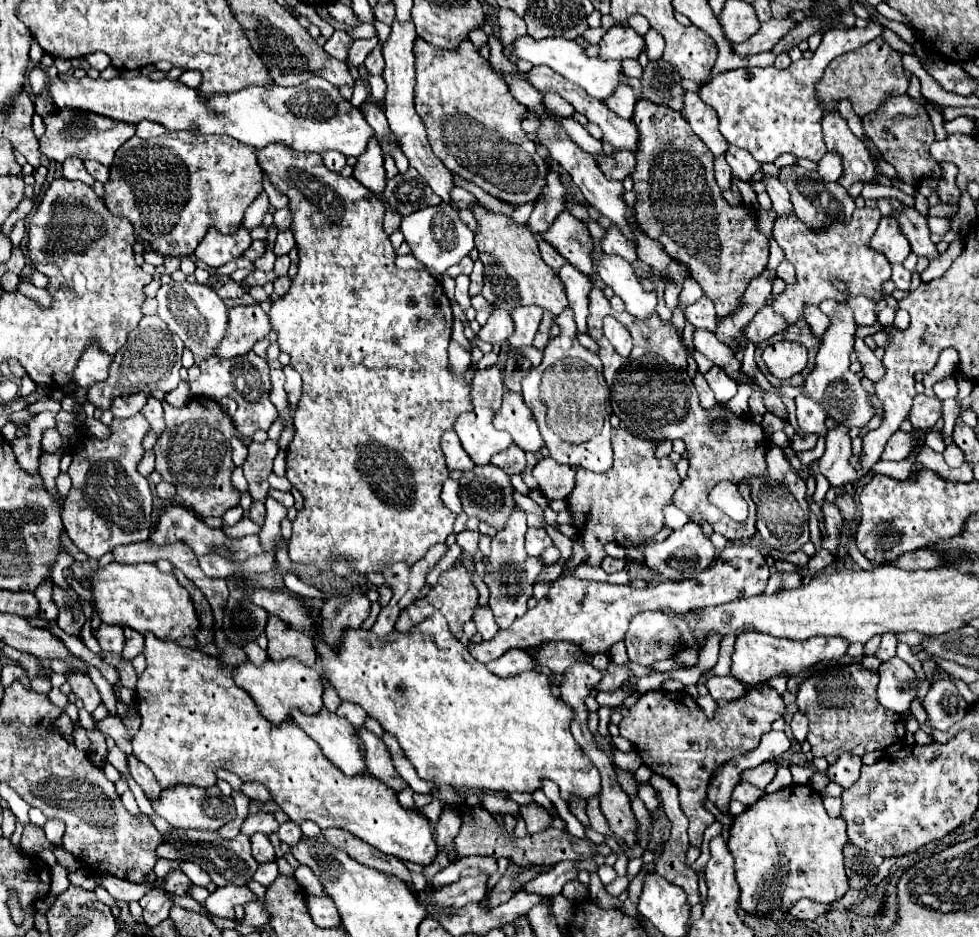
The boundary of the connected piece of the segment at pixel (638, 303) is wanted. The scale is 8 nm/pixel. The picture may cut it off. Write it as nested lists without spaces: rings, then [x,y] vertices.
[[[594,253],[596,261],[596,273],[598,277],[614,289],[618,297],[626,303],[626,311],[634,315],[636,319],[648,319],[656,309],[656,293],[648,293],[642,289],[640,279],[634,275],[632,265],[622,259],[620,255],[606,255],[606,253]]]

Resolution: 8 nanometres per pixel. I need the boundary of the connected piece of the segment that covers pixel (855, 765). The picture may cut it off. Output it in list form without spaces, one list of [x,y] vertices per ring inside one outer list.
[[[844,753],[844,755],[838,757],[836,763],[829,765],[828,775],[830,775],[832,781],[835,781],[843,789],[848,789],[858,780],[861,769],[861,757]]]

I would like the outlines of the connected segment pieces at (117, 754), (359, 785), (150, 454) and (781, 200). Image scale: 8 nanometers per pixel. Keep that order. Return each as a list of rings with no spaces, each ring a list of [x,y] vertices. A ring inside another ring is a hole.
[[[114,747],[114,749],[110,751],[110,763],[112,763],[120,773],[130,775],[130,769],[128,769],[128,757],[126,757],[118,747]]]
[[[144,633],[144,657],[146,669],[136,683],[136,709],[142,725],[132,737],[132,745],[134,757],[154,773],[162,789],[172,789],[176,785],[212,787],[216,785],[216,773],[226,769],[236,773],[244,783],[266,785],[278,807],[296,825],[302,825],[310,819],[320,829],[338,827],[364,839],[382,853],[418,865],[428,865],[436,857],[434,827],[422,813],[418,813],[418,809],[404,809],[398,803],[396,793],[384,787],[372,775],[346,777],[324,757],[312,737],[308,737],[294,723],[288,723],[288,727],[272,727],[272,723],[258,715],[258,707],[252,703],[252,697],[234,683],[234,667],[220,663],[216,657],[210,657],[196,647],[190,649],[180,647],[170,639],[156,639],[152,633]]]
[[[150,449],[150,451],[146,451],[144,453],[144,457],[142,457],[142,461],[138,463],[138,471],[140,473],[144,473],[146,477],[154,471],[154,459],[156,459],[156,455],[154,455],[154,451]]]
[[[764,173],[762,183],[766,185],[766,191],[768,191],[770,199],[772,199],[772,207],[776,209],[778,215],[784,215],[784,211],[792,211],[792,203],[790,203],[790,197],[788,197],[788,191],[786,191],[786,187],[778,181],[778,177]]]

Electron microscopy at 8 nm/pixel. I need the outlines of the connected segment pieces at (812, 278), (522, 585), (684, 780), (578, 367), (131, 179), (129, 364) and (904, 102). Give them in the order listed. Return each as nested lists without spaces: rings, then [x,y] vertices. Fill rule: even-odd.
[[[856,209],[848,223],[834,221],[822,229],[808,229],[796,215],[788,213],[784,217],[776,217],[774,223],[774,239],[784,249],[786,259],[796,269],[796,281],[786,285],[786,291],[772,299],[772,309],[786,319],[788,325],[794,325],[806,305],[820,305],[826,299],[848,301],[858,295],[864,295],[878,303],[882,299],[882,285],[890,279],[890,263],[888,259],[870,247],[870,237],[874,235],[880,223],[878,209]],[[832,281],[842,281],[846,291],[838,291]]]
[[[514,507],[506,527],[498,531],[496,537],[492,539],[492,551],[488,555],[484,583],[490,589],[490,609],[500,629],[508,629],[514,623],[514,619],[524,615],[526,601],[532,595],[532,585],[536,583],[538,573],[544,569],[544,563],[540,557],[530,557],[524,551],[524,533],[526,533],[526,513]]]
[[[766,683],[750,687],[748,695],[744,699],[738,699],[736,703],[718,703],[714,719],[706,719],[698,703],[686,691],[668,693],[660,689],[644,693],[618,723],[618,729],[622,737],[634,743],[636,753],[640,755],[644,765],[652,769],[652,773],[664,775],[672,783],[676,783],[680,791],[680,807],[690,819],[690,845],[700,847],[704,829],[716,821],[704,809],[710,773],[724,761],[758,747],[760,737],[768,733],[770,725],[782,715],[782,697]]]
[[[566,307],[556,319],[560,335],[552,337],[544,349],[542,363],[522,379],[524,403],[534,413],[550,457],[594,473],[612,467],[610,447],[610,391],[602,377],[602,361],[596,353],[578,343],[574,311]]]
[[[170,131],[156,139],[128,139],[110,165],[104,203],[116,217],[126,217],[140,239],[164,257],[192,255],[208,227],[236,233],[250,203],[264,191],[256,149],[228,135]]]
[[[158,315],[142,317],[138,327],[128,335],[126,345],[114,355],[108,379],[94,383],[90,387],[88,401],[92,401],[98,409],[106,411],[112,399],[120,395],[132,395],[136,391],[154,391],[154,389],[160,389],[164,393],[174,391],[180,381],[182,351],[184,351],[184,343],[180,343],[180,339],[176,339],[176,335],[172,335],[172,331],[164,327]]]
[[[890,95],[886,101],[872,113],[862,117],[862,127],[870,143],[876,147],[880,157],[888,161],[902,183],[918,189],[920,185],[928,185],[936,189],[940,179],[940,165],[930,155],[930,145],[934,141],[934,129],[926,109],[914,101],[910,95]]]

